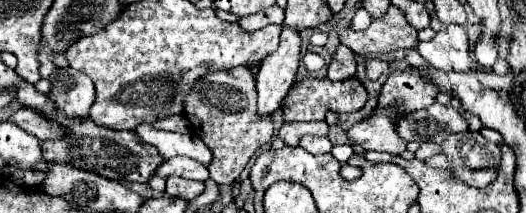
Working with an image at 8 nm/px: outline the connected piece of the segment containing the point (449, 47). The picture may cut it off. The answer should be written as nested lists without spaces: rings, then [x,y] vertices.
[[[450,25],[446,31],[436,33],[436,37],[432,41],[420,43],[416,49],[436,69],[442,69],[442,71],[452,71],[452,69],[454,71],[474,71],[476,69],[474,61],[468,55],[468,35],[460,25]]]

